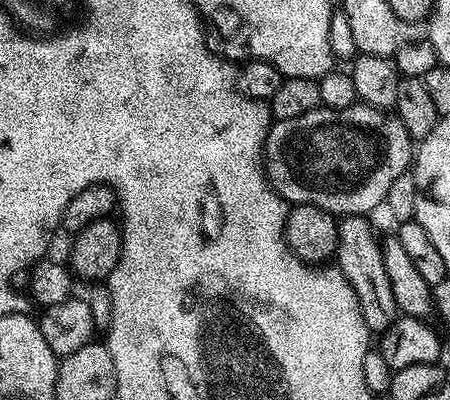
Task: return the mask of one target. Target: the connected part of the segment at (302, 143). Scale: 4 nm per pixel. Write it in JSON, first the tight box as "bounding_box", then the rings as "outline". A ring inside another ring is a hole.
{"bounding_box":[263,103,415,215],"outline":[[[354,103],[346,109],[326,109],[324,107],[313,108],[295,119],[286,121],[273,121],[269,127],[269,134],[265,140],[263,150],[263,164],[265,172],[271,182],[272,188],[276,189],[279,196],[285,198],[286,202],[293,205],[314,205],[320,209],[325,209],[328,213],[334,215],[369,215],[376,205],[380,206],[385,200],[391,183],[399,179],[399,175],[410,172],[411,166],[415,160],[415,141],[410,137],[407,127],[401,122],[396,112],[377,109],[374,105],[364,103]]]}

